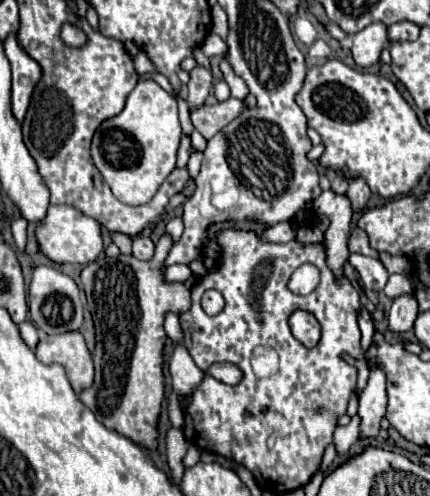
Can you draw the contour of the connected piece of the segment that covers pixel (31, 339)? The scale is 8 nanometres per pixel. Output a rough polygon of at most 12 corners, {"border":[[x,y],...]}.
{"border":[[30,322],[20,324],[20,336],[28,348],[38,344],[38,328]]}

